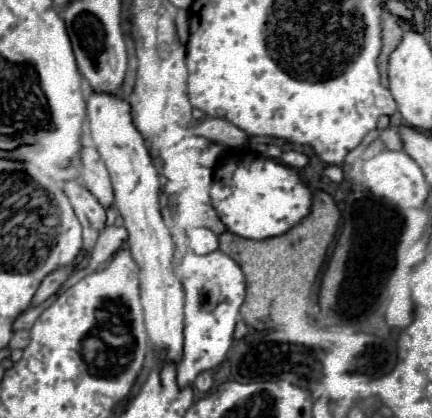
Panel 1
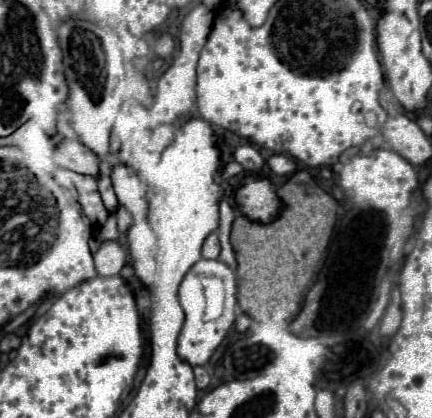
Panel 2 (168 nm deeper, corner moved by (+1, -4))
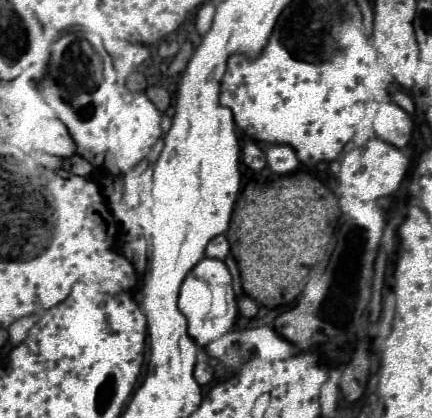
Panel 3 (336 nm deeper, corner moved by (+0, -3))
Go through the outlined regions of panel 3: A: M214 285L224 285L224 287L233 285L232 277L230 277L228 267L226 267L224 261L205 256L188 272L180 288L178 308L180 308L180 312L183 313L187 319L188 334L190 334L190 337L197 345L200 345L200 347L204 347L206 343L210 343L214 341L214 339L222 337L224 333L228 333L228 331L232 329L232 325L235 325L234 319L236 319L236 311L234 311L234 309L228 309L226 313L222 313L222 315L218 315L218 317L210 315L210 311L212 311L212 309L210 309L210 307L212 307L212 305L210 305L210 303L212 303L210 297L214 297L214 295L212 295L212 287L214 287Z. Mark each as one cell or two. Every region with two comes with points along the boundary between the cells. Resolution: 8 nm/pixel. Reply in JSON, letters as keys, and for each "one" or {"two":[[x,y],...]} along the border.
{"A":"one"}

